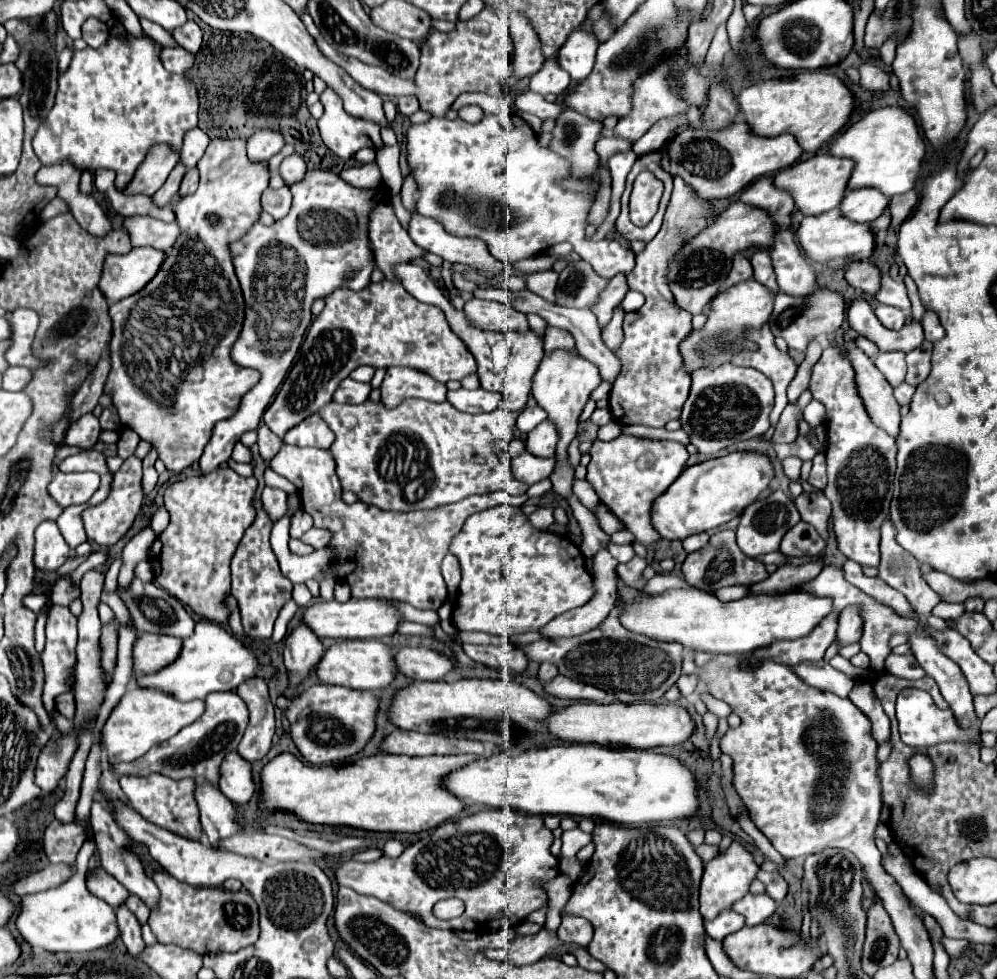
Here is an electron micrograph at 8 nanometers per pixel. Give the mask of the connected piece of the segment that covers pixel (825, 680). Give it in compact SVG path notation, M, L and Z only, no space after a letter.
M819 661L819 663L801 663L793 669L807 685L821 689L821 691L831 691L839 697L847 697L849 691L853 689L853 679L843 675L841 671L833 669L829 663Z

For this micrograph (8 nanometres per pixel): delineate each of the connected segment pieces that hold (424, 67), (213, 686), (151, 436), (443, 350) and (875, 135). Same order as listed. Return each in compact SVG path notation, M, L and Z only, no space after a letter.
M485 7L479 15L469 21L457 23L455 31L441 33L431 31L421 49L421 65L415 75L419 85L421 109L433 113L433 117L443 117L451 103L463 91L495 91L503 93L507 79L511 75L511 39L505 15L497 15L493 9Z
M201 621L197 623L195 633L183 639L183 649L171 665L151 675L139 675L135 677L135 683L141 689L171 693L179 701L193 701L193 699L205 699L213 691L235 691L239 683L251 677L263 677L269 681L273 675L275 675L275 669L259 665L255 655L247 651L241 645L241 641L233 637L231 631L223 629L217 623Z
M213 139L197 167L201 171L199 189L187 197L177 195L171 201L181 229L175 249L165 251L159 273L139 293L109 307L109 317L113 321L111 373L103 393L111 395L121 425L137 431L143 441L155 445L159 459L175 473L199 461L213 425L231 417L243 393L259 381L257 371L241 369L229 359L229 349L243 325L243 295L227 245L243 237L259 219L259 197L269 185L267 163L251 163L243 139Z
M381 281L377 285L369 285L363 291L351 291L347 287L339 287L333 293L325 297L325 309L317 319L313 319L311 327L307 329L307 337L295 357L295 365L289 371L287 379L283 381L279 393L275 395L273 403L267 407L263 415L263 423L279 437L283 439L289 429L299 425L299 421L307 419L309 415L317 413L323 405L333 401L333 393L339 387L339 381L347 379L349 373L359 365L373 365L377 367L391 367L391 365L403 365L413 367L419 371L429 373L441 383L447 383L451 379L461 381L467 375L473 375L477 371L477 363L465 343L451 331L443 311L439 307L427 305L411 297L399 283Z
M883 107L865 113L857 123L839 133L827 153L833 157L851 157L851 161L855 161L851 181L847 183L849 191L871 187L879 189L885 197L893 197L911 191L917 177L923 173L925 141L915 119L907 111L899 107Z

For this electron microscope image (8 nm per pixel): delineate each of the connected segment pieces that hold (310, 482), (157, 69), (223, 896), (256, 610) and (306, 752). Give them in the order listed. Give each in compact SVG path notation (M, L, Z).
M283 445L283 449L271 459L271 469L297 487L303 511L313 517L315 527L323 527L333 533L329 545L333 547L335 559L329 569L337 579L349 583L353 599L397 599L407 601L417 609L437 611L447 599L441 561L447 555L453 537L459 533L459 529L463 529L463 523L471 513L479 513L503 503L519 507L527 501L527 495L511 497L505 491L495 491L487 495L471 495L459 503L427 511L391 513L361 501L345 505L341 501L341 485L335 475L335 461L329 451Z
M131 35L129 39L109 37L109 41L99 49L87 47L83 51L75 51L69 69L59 77L55 105L33 137L33 149L39 161L49 165L61 159L71 159L79 169L113 169L117 173L115 185L117 189L123 189L133 179L133 173L145 159L149 147L169 143L179 149L185 131L197 127L197 89L181 75L165 71L159 61L159 51L161 45L157 45L151 37L135 39Z
M155 871L153 881L161 891L161 905L149 917L149 927L159 943L173 943L195 953L217 953L217 951L239 951L257 941L259 935L259 913L257 903L247 891L229 893L219 887L197 889L185 885L165 871Z
M255 501L255 511L257 517L247 527L233 559L231 559L231 575L233 575L233 587L231 593L237 599L243 629L251 639L269 639L273 633L273 623L283 607L285 601L291 599L291 581L283 577L281 569L275 563L275 553L269 545L269 533L271 533L271 517L263 509L261 501Z
M313 685L295 699L277 697L276 706L291 723L291 739L311 765L341 763L359 753L375 731L377 697L369 691L355 691L341 685Z

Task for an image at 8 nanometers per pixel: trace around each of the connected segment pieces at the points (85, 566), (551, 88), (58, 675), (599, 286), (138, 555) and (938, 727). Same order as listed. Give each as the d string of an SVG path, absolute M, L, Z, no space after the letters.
M97 551L91 553L84 562L80 564L80 566L71 574L71 579L80 585L80 580L83 575L91 570L96 569L101 564L105 563L108 560L108 556L106 553Z
M555 57L545 59L543 67L531 77L531 91L539 95L561 95L569 89L571 81L565 71L557 65Z
M51 605L45 631L47 631L47 643L41 653L41 661L45 667L43 703L47 711L53 711L55 697L69 691L69 687L65 687L65 679L77 663L75 659L77 617L69 611L69 607Z
M569 261L559 273L555 303L561 307L591 309L599 301L599 293L607 287L607 281L609 279L597 275L587 261Z
M147 525L139 533L135 533L131 537L131 541L125 545L125 549L123 549L123 567L121 567L121 573L119 573L119 587L121 589L127 589L127 585L131 585L131 581L133 581L133 565L137 565L139 561L149 557L149 549L151 549L155 537L157 535Z
M903 689L897 697L897 721L899 721L899 733L903 743L911 745L911 747L929 747L929 745L937 745L950 741L971 742L981 741L981 731L979 729L959 729L951 710L939 709L933 701L931 695L927 691L919 691L919 689Z

